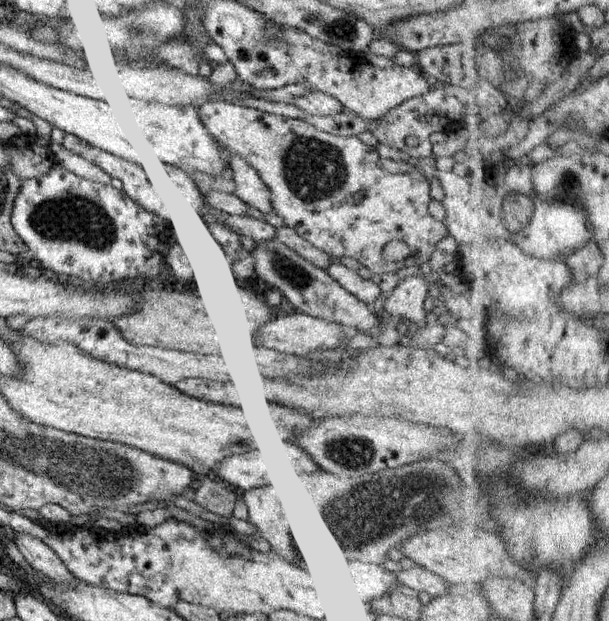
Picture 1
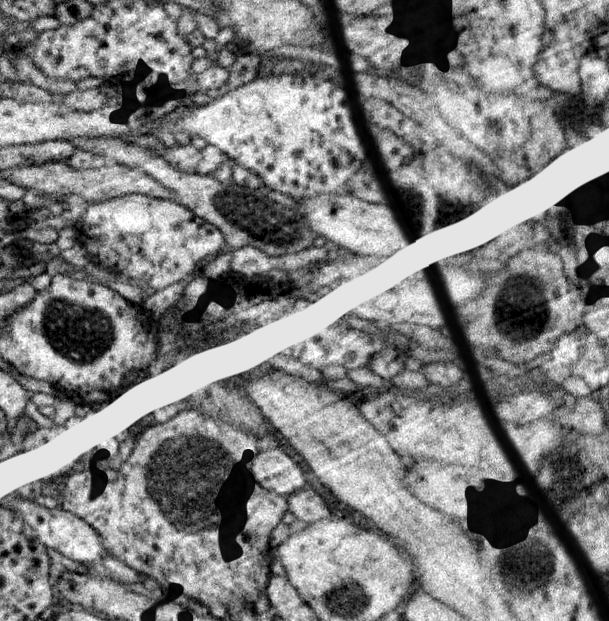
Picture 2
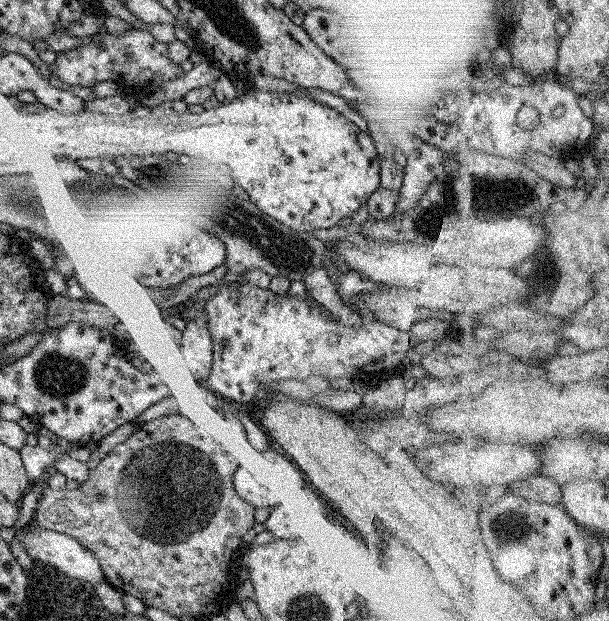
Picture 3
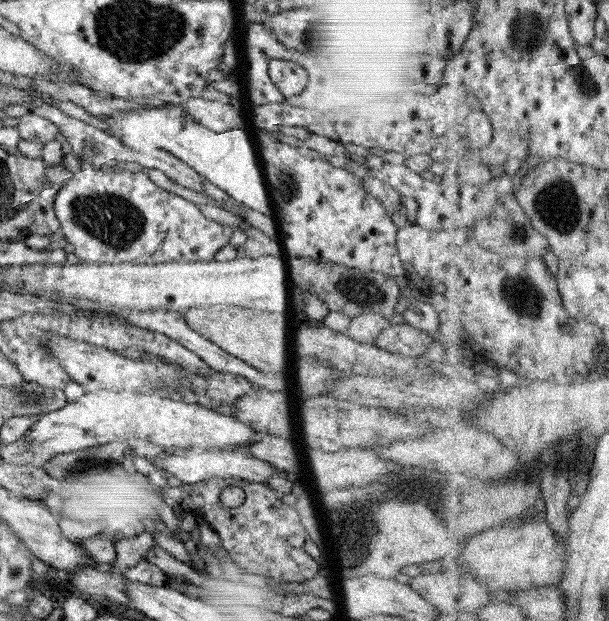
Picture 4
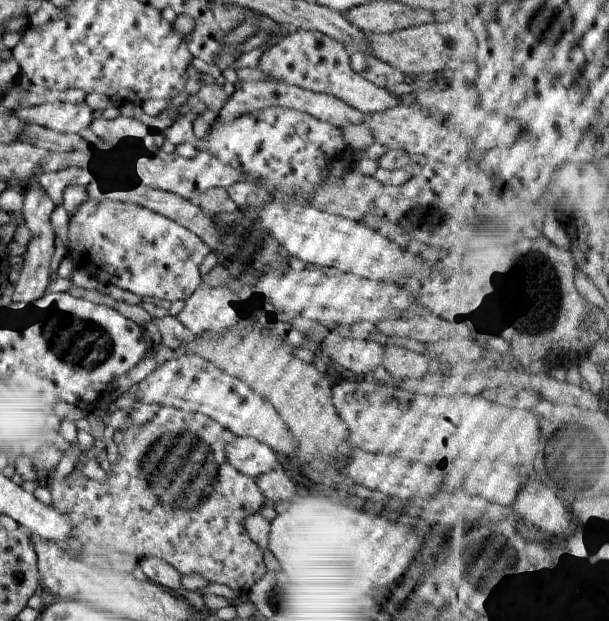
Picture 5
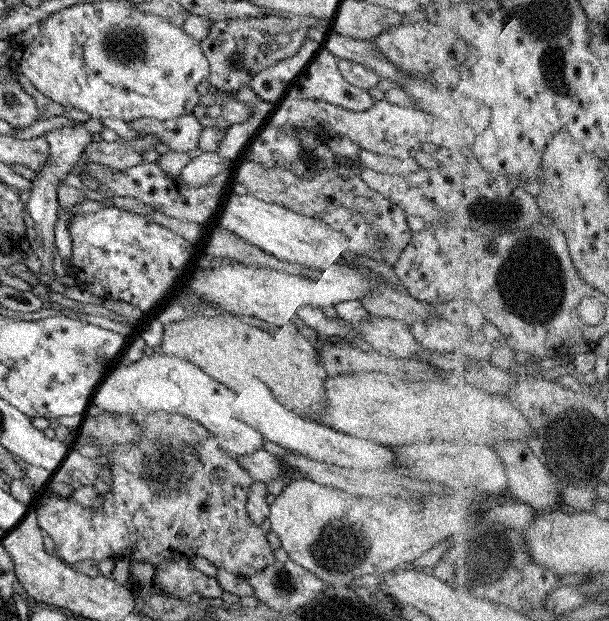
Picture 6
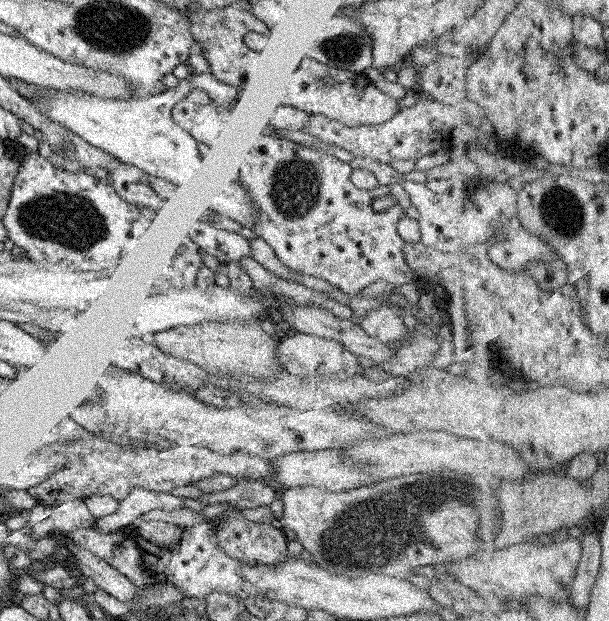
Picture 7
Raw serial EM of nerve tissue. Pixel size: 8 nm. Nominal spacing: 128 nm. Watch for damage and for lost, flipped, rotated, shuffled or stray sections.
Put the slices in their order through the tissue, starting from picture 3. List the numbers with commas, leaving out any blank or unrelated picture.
3, 2, 5, 6, 4, 7, 1

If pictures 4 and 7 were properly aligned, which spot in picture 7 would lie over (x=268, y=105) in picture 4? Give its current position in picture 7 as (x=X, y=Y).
(x=303, y=112)

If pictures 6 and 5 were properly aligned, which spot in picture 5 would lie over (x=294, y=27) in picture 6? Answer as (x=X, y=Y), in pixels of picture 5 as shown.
(x=290, y=11)

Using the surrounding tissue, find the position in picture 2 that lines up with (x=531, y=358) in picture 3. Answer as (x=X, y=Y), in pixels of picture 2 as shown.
(x=507, y=394)

